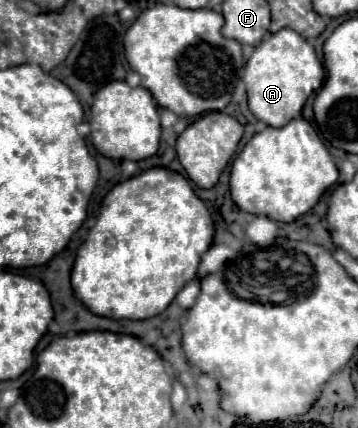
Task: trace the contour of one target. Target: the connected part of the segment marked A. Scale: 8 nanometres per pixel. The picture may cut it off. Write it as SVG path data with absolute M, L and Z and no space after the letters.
M280 29L278 33L272 33L268 39L254 47L252 57L244 65L244 83L248 89L248 109L252 111L252 115L270 127L284 127L290 119L300 115L306 99L320 89L320 85L324 83L324 67L316 57L314 47L308 45L302 35L292 29Z

